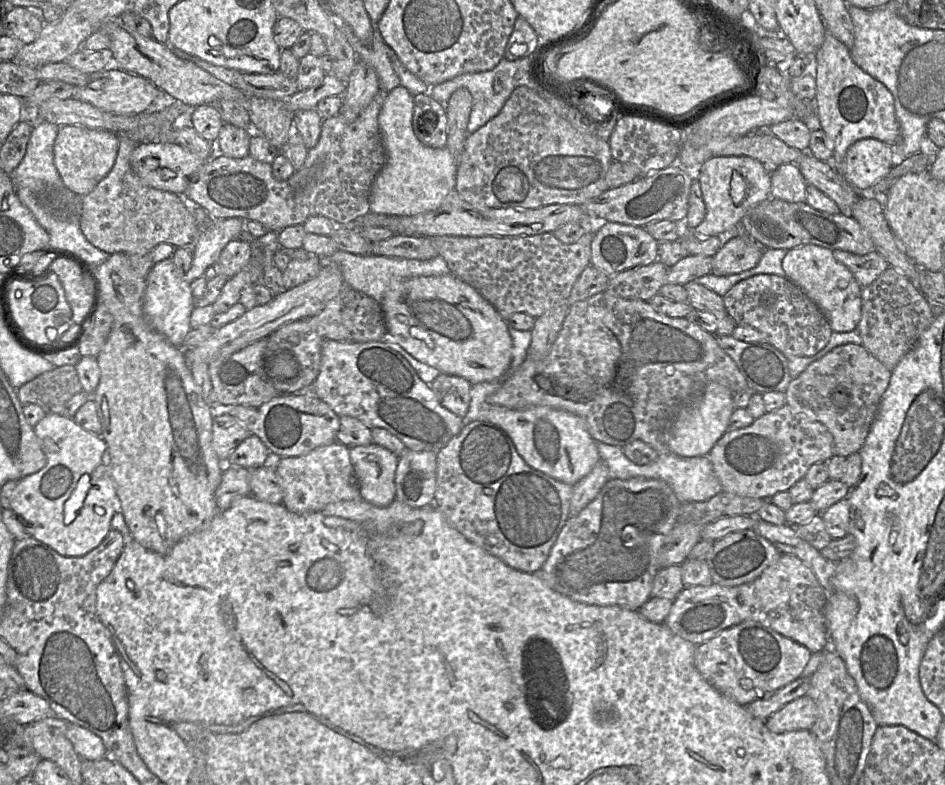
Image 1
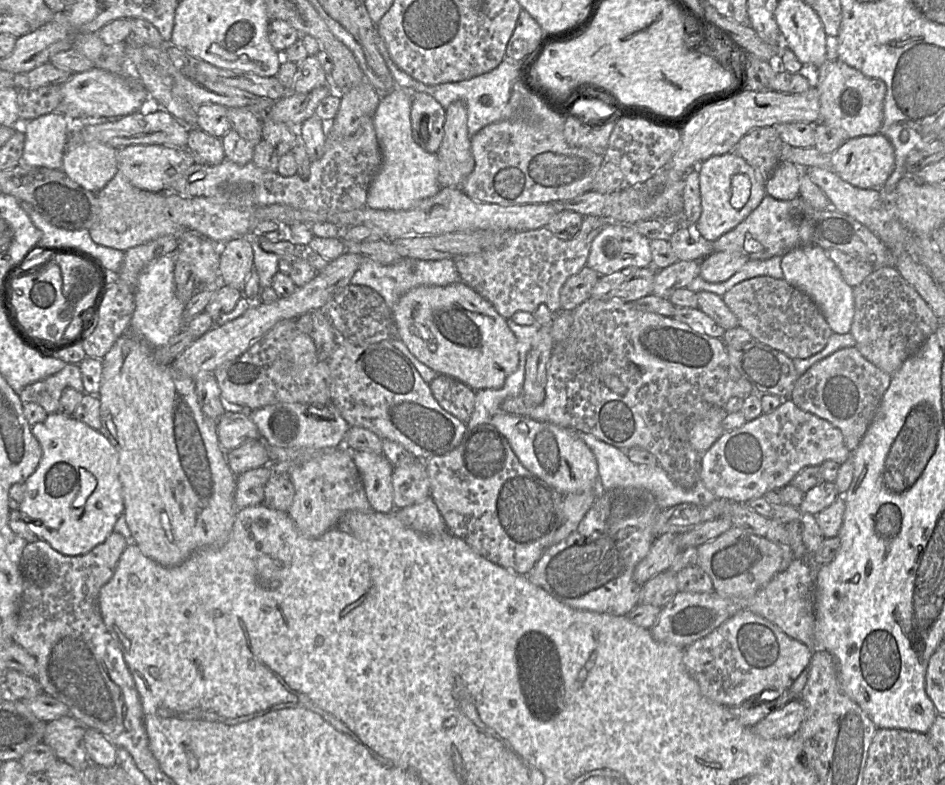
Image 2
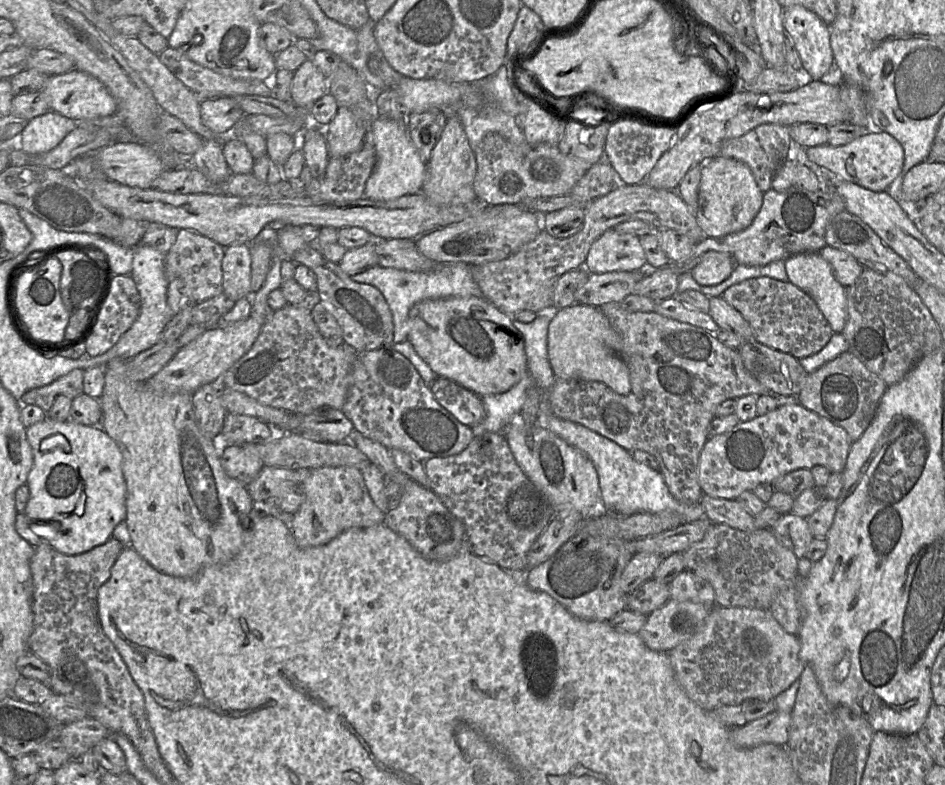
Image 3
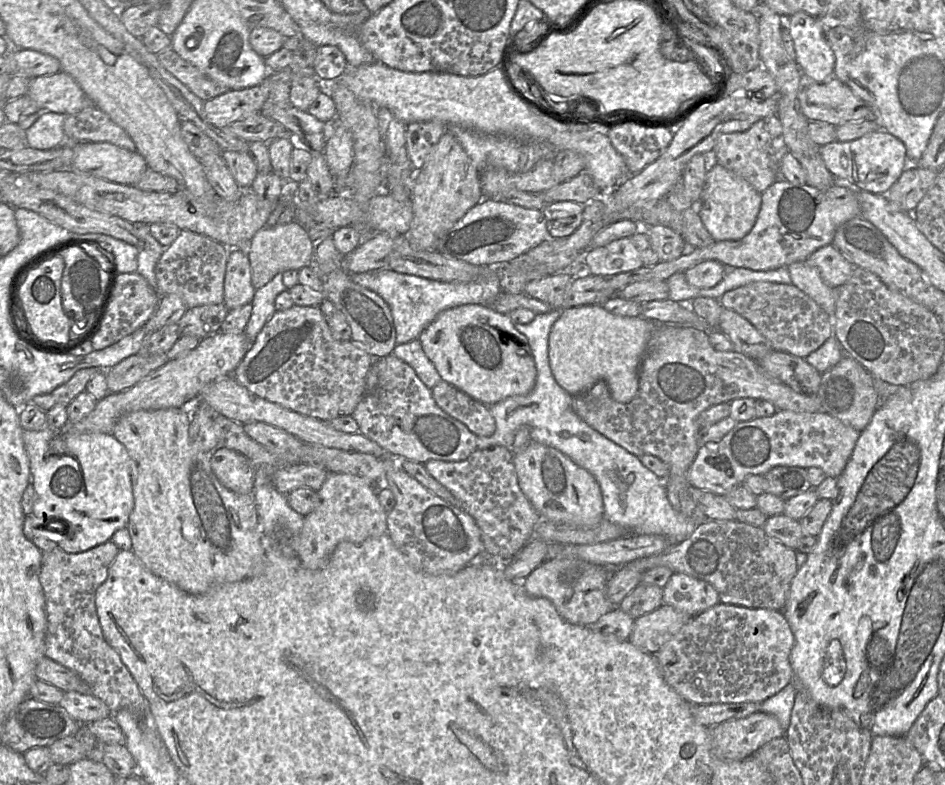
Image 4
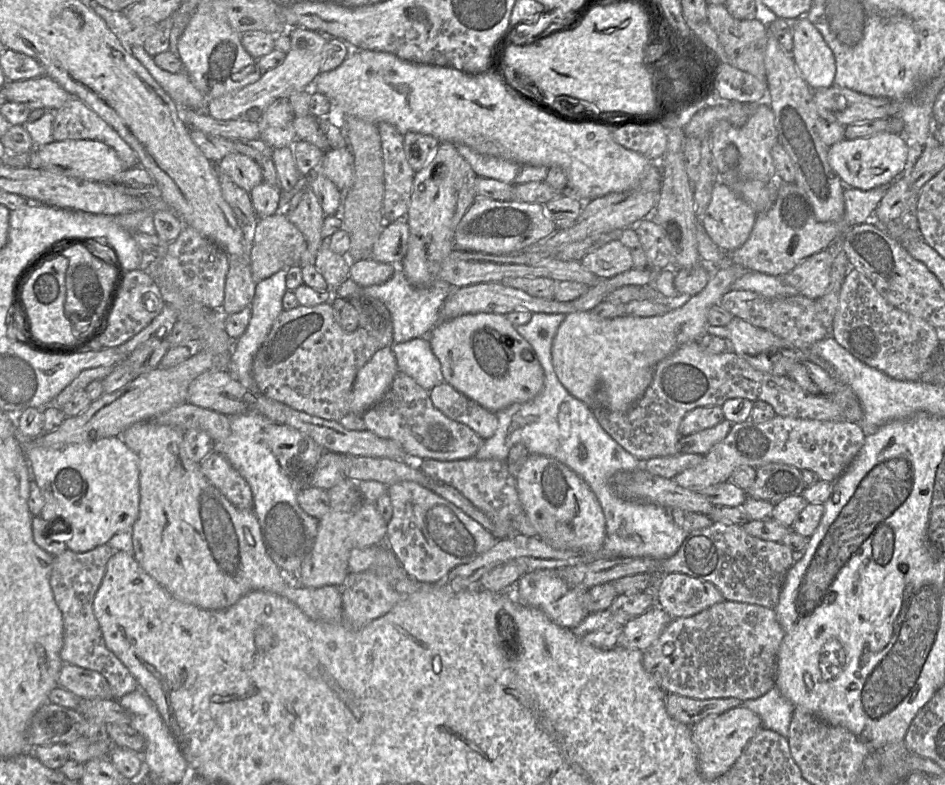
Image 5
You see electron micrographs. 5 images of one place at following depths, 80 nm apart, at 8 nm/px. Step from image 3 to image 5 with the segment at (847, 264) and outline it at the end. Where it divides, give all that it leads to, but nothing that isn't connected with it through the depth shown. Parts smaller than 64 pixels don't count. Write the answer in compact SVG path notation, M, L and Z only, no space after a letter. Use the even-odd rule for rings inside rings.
M826 248L805 258L790 272L778 276L800 294L816 300L827 292L832 263L833 257Z

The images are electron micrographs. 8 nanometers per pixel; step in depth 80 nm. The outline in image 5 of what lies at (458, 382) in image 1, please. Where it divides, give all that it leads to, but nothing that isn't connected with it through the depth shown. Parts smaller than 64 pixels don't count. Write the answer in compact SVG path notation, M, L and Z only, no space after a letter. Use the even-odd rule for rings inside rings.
M446 382L429 391L434 406L445 416L471 428L483 440L495 434L498 419L495 412L490 411Z

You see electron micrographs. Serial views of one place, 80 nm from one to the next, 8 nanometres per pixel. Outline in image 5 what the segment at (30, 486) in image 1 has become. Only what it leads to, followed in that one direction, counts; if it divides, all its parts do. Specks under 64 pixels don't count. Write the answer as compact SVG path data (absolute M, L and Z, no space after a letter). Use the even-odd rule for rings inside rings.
M21 437L21 445L24 448L24 453L31 470L31 477L34 478L41 490L44 497L45 504L40 513L40 517L47 521L49 524L57 524L55 528L66 542L67 549L74 552L87 552L97 546L106 544L111 537L115 534L131 531L131 528L139 516L139 503L140 503L140 470L138 456L126 445L121 437L108 437L102 438L90 443L71 444L62 448L46 448L40 447L31 441L33 438Z

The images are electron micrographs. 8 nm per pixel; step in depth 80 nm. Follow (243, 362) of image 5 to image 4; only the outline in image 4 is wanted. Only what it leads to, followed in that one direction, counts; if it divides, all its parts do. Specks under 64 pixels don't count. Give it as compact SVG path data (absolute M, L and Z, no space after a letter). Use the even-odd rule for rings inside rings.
M278 273L266 285L255 290L252 313L244 331L251 342L254 342L264 325L276 312L275 299L285 289L283 274Z

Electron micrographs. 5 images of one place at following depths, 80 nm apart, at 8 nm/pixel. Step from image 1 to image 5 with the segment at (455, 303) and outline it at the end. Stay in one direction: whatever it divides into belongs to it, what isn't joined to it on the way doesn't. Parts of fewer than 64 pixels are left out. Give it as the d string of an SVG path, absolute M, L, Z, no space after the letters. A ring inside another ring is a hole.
M485 312L463 314L439 322L428 338L432 352L440 362L444 382L490 411L497 412L512 404L530 401L543 389L544 370L535 351L506 315Z

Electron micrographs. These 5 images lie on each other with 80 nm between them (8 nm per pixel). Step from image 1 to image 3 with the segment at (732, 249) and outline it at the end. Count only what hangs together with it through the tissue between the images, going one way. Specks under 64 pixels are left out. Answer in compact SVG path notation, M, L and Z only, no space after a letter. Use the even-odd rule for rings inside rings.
M711 252L690 271L694 280L702 286L714 286L726 280L736 266L728 253Z

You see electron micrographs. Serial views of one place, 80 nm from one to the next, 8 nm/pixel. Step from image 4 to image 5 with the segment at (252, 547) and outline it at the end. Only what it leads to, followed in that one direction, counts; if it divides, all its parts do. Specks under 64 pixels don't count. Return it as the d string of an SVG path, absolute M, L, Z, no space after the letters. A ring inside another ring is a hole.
M152 420L138 422L126 429L122 440L138 456L140 470L139 516L131 528L133 555L143 570L155 579L173 598L206 610L222 610L235 604L242 596L255 590L271 592L289 599L297 605L310 619L323 622L342 622L342 587L323 586L318 588L291 586L281 575L280 568L272 560L263 541L262 532L254 510L240 509L233 505L203 475L200 464L192 461L185 450L184 432L168 425L161 425Z

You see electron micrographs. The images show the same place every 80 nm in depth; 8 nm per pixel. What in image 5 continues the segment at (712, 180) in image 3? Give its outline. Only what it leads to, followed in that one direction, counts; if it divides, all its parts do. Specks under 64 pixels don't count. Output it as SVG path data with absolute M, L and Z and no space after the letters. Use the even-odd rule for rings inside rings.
M718 181L701 224L713 242L730 253L747 241L757 215L747 202Z

